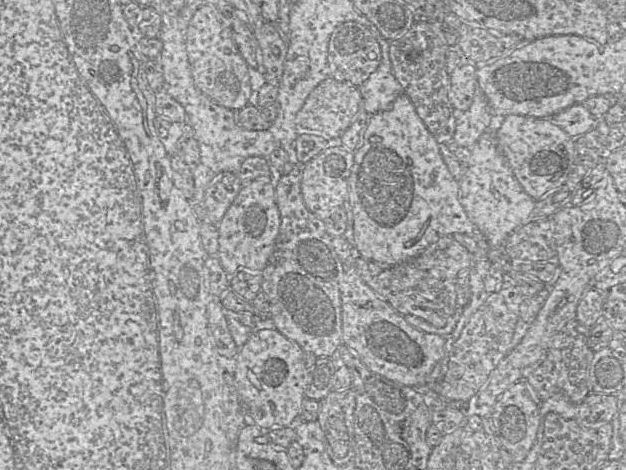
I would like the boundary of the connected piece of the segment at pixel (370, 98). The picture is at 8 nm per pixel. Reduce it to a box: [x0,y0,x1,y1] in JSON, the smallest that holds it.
[359,28,404,115]

